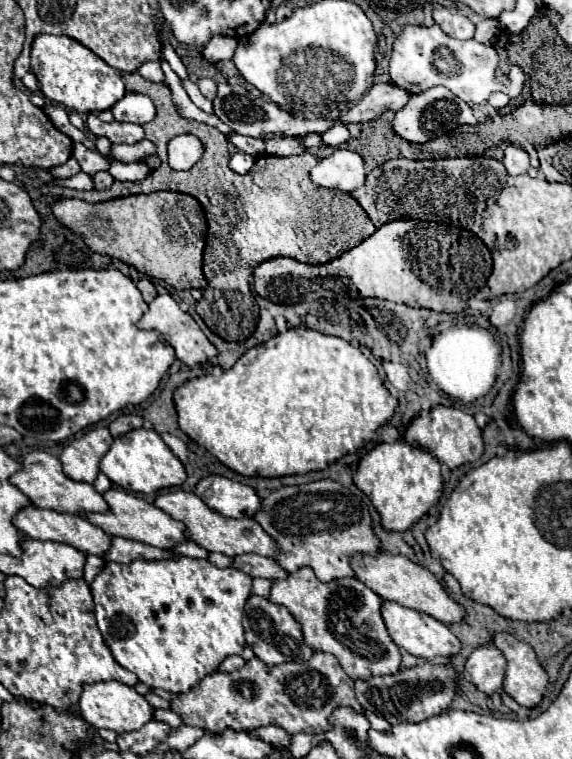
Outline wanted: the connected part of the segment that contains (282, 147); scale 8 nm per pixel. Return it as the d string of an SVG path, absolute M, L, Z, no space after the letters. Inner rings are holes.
M276 137L276 139L266 139L266 153L268 155L280 155L280 157L290 157L290 155L300 155L306 149L302 147L300 137Z

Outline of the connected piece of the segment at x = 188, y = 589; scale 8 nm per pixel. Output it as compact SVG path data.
M136 559L128 565L106 563L90 583L96 605L98 629L112 651L116 663L132 671L144 685L172 693L186 693L194 683L218 669L218 663L230 655L240 655L246 639L242 629L244 603L252 591L252 577L226 567L218 569L206 559Z

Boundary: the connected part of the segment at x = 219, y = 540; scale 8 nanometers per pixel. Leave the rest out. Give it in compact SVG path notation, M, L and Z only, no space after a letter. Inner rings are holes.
M168 491L164 495L158 495L154 505L162 511L166 511L172 519L182 521L186 525L186 537L190 541L194 541L196 545L204 547L206 551L216 551L216 553L224 553L228 557L234 555L242 555L242 553L258 553L264 557L274 557L274 541L270 539L270 535L266 535L266 531L262 531L262 527L258 523L254 523L252 517L246 519L228 519L228 517L220 517L218 513L210 511L202 499L198 499L194 493L190 491Z

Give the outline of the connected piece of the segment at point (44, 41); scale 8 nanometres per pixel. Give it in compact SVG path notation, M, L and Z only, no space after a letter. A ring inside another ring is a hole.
M38 35L32 45L32 73L38 77L40 91L46 99L78 113L106 111L126 93L120 73L70 37Z

